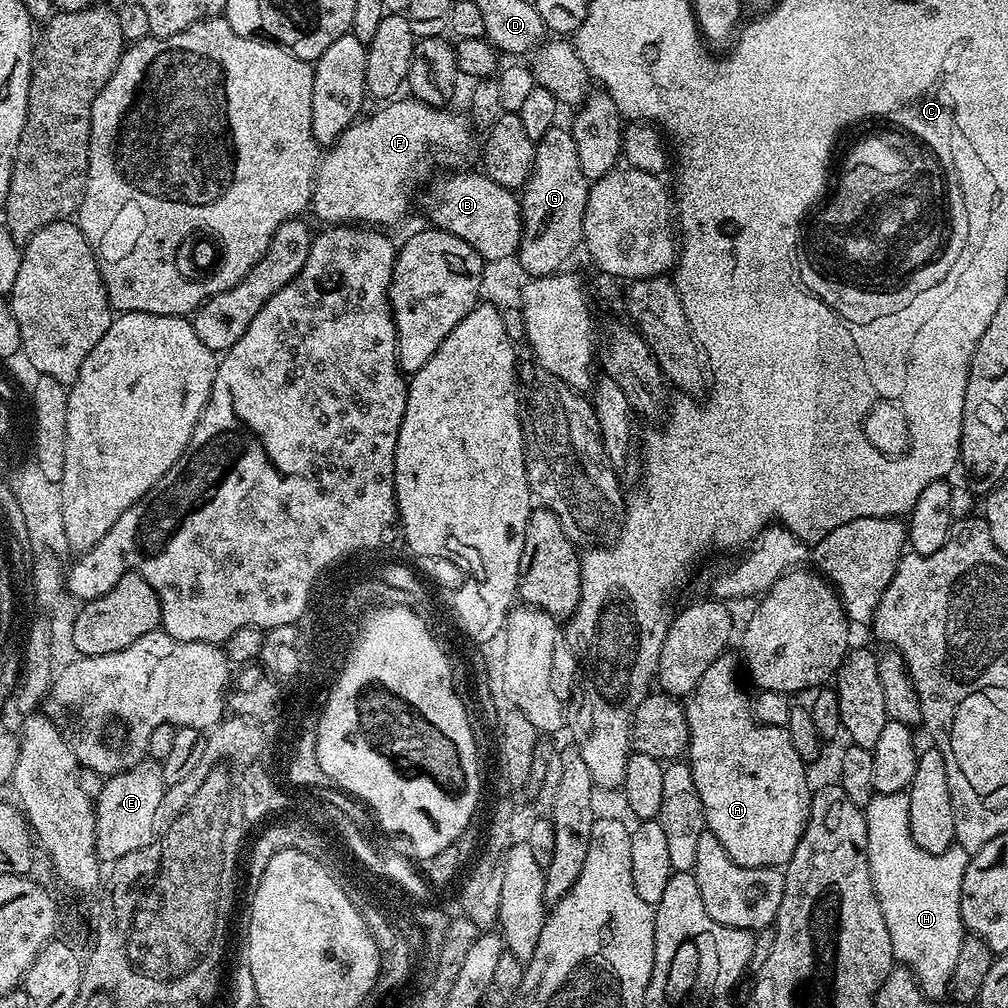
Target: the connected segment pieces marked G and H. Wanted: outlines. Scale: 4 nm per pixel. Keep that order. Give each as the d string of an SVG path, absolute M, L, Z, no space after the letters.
M554 126L545 134L541 140L536 141L536 157L534 158L534 166L532 167L532 176L525 182L522 191L519 193L518 199L520 202L520 223L522 225L520 230L520 247L518 249L518 259L520 265L524 267L525 273L529 277L535 278L537 276L551 276L563 269L564 264L572 256L572 251L577 247L581 247L584 239L584 215L586 214L586 202L588 201L588 189L590 182L584 177L582 166L578 162L578 146L574 146L574 138L571 131L567 127Z
M907 791L876 792L863 813L868 831L868 865L872 871L876 897L882 906L882 918L886 918L886 930L890 930L893 957L919 980L920 988L930 999L943 1001L943 996L949 995L948 987L954 974L958 950L966 935L960 913L960 895L962 874L966 874L970 854L959 846L949 846L943 850L919 848L910 834Z

